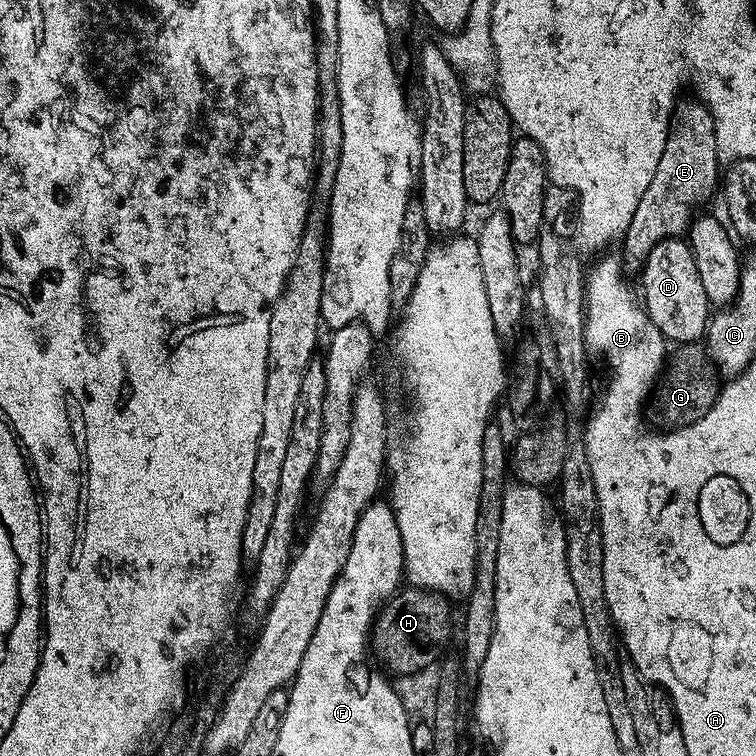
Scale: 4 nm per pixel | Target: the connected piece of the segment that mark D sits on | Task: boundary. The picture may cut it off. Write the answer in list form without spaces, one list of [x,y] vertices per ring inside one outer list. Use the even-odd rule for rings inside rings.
[[[681,237],[660,241],[647,254],[640,276],[645,312],[667,341],[679,345],[701,341],[707,333],[712,305],[706,298],[706,290],[703,289],[691,245]]]

